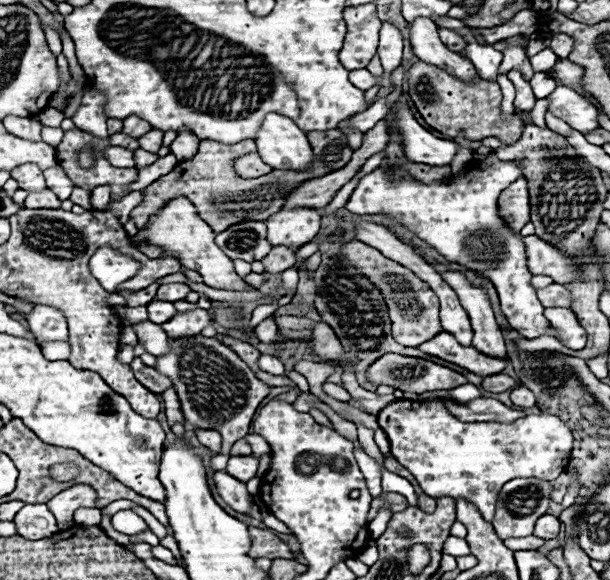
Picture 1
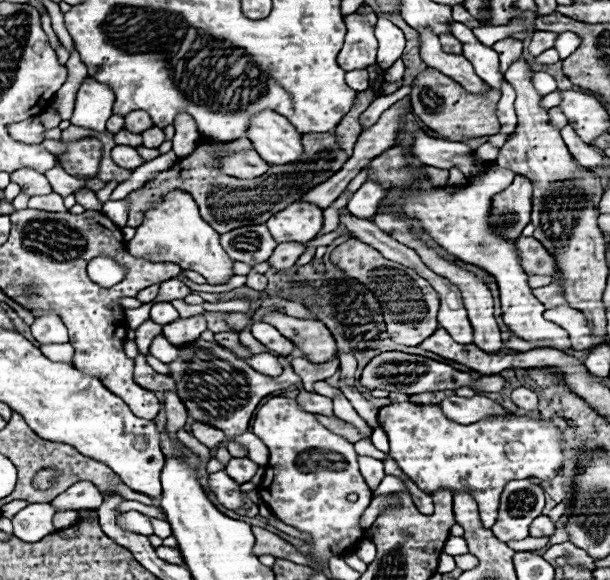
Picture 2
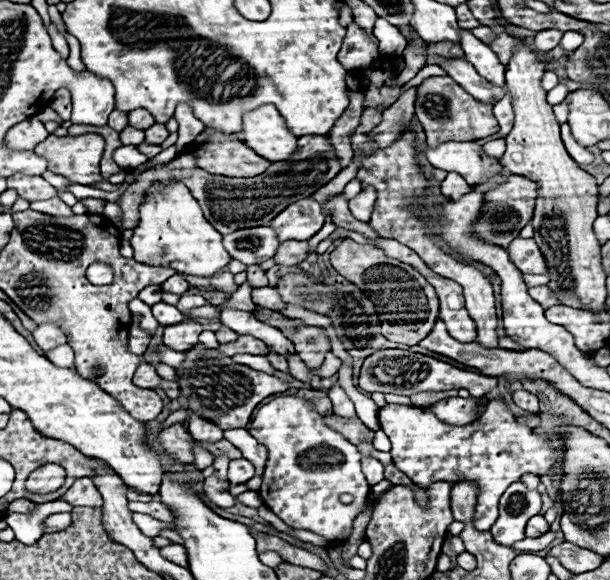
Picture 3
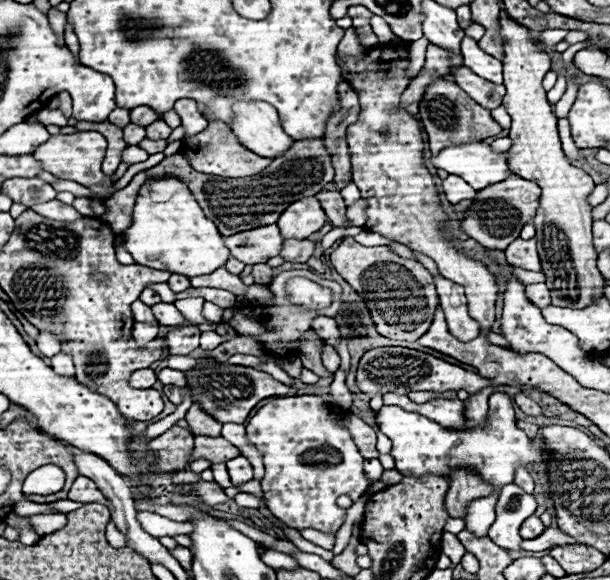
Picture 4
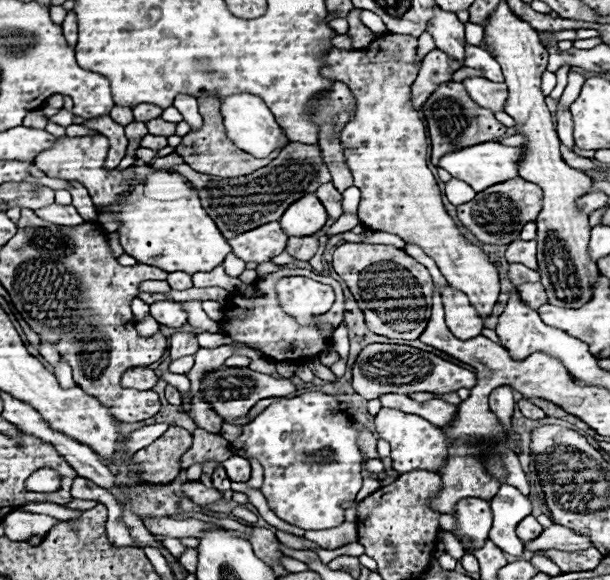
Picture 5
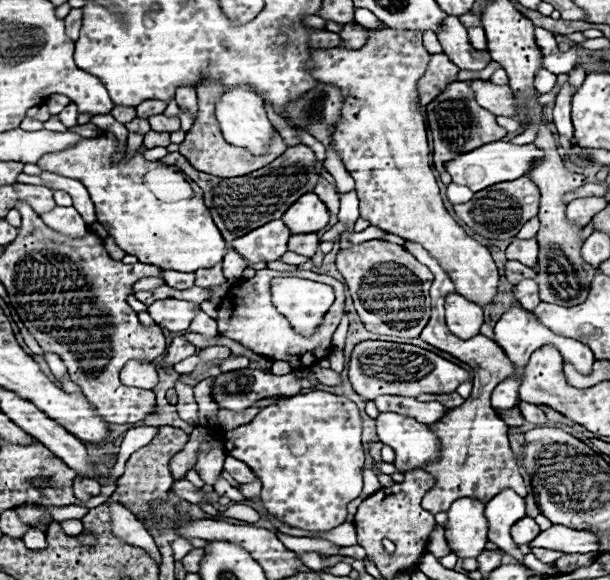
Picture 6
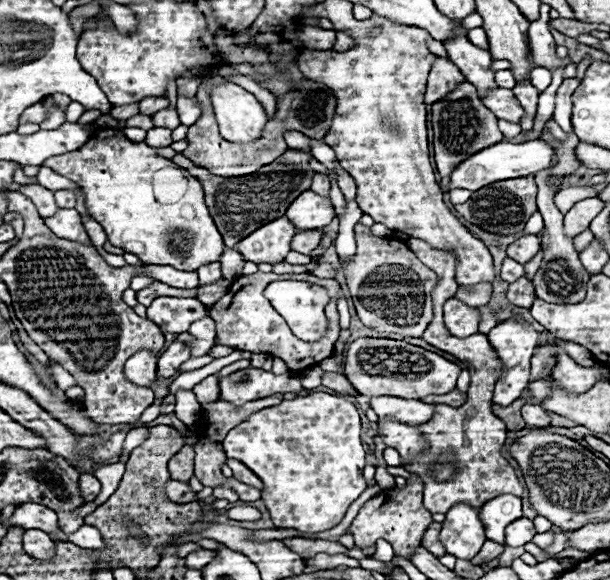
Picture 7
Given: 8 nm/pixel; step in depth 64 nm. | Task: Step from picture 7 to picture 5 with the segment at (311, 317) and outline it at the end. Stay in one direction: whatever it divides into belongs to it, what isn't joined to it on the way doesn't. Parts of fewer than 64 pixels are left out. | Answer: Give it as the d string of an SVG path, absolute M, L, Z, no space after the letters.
M304 276L282 278L278 282L278 296L282 308L286 308L286 312L290 312L298 322L314 320L314 316L324 314L334 302L334 292L330 286Z

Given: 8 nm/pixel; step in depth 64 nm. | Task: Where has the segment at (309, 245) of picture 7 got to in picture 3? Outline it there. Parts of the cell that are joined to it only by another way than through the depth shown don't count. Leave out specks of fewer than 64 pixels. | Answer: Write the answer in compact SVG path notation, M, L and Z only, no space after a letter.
M288 240L278 246L274 260L278 266L296 266L306 258L306 254L308 254L308 242Z

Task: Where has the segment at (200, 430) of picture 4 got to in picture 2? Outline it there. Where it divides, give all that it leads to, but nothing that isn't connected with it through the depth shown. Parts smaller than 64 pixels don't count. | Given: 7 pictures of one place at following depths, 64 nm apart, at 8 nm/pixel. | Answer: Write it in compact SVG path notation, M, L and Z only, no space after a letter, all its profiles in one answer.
M192 424L192 434L210 450L214 450L226 438L224 432L218 432L218 428L206 428L206 424Z

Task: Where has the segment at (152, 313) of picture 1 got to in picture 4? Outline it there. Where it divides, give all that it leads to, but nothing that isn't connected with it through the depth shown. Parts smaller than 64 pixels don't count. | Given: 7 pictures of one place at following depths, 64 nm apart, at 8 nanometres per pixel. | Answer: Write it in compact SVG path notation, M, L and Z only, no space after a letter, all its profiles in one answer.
M158 302L152 306L154 318L158 320L160 326L178 326L184 324L184 316L176 310L174 304L166 304L166 302Z

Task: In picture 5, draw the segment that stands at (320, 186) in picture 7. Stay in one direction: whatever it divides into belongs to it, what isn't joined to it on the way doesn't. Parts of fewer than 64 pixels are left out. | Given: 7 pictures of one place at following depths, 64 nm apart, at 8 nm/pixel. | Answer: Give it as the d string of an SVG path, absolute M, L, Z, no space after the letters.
M322 184L322 188L318 188L316 196L322 202L322 206L326 208L328 218L338 220L342 216L342 196L332 184Z

